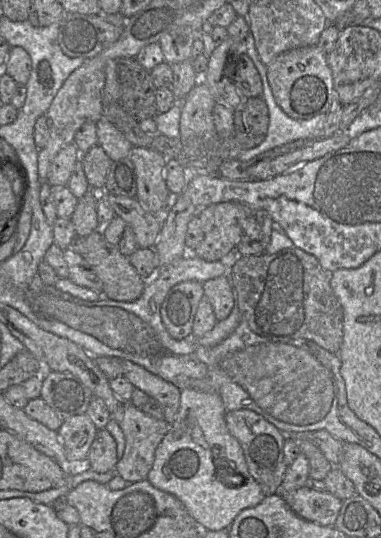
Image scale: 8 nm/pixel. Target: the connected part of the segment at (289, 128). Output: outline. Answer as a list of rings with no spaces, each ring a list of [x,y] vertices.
[[[251,33],[245,40],[245,50],[258,70],[262,86],[262,99],[269,111],[269,126],[265,139],[258,146],[249,149],[236,158],[240,161],[249,161],[257,156],[297,140],[318,140],[324,128],[327,115],[323,114],[310,120],[295,120],[288,117],[276,104],[267,77],[266,66],[261,62],[255,40]]]

